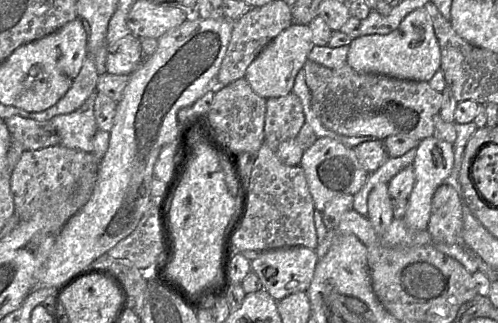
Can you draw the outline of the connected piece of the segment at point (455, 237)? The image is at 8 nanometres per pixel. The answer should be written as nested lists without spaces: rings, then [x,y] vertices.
[[[450,184],[440,185],[433,195],[428,232],[433,245],[466,247],[463,239],[461,198]]]

